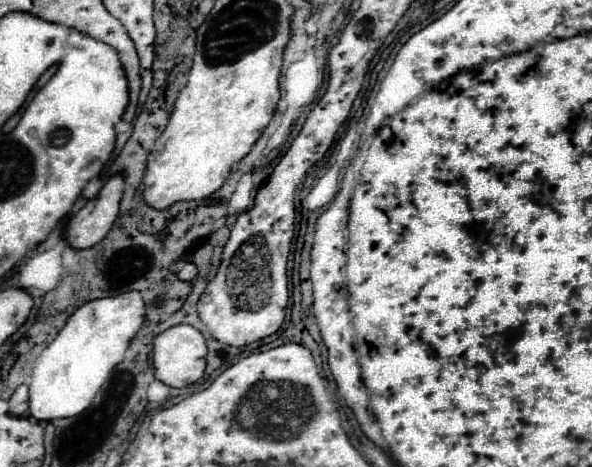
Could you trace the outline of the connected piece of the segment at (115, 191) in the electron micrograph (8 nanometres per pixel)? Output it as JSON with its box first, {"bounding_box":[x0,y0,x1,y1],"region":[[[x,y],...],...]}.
{"bounding_box":[65,174,123,248],"region":[[[113,174],[101,188],[99,196],[89,200],[71,220],[65,236],[73,248],[91,248],[101,242],[111,230],[123,196],[123,174]]]}

